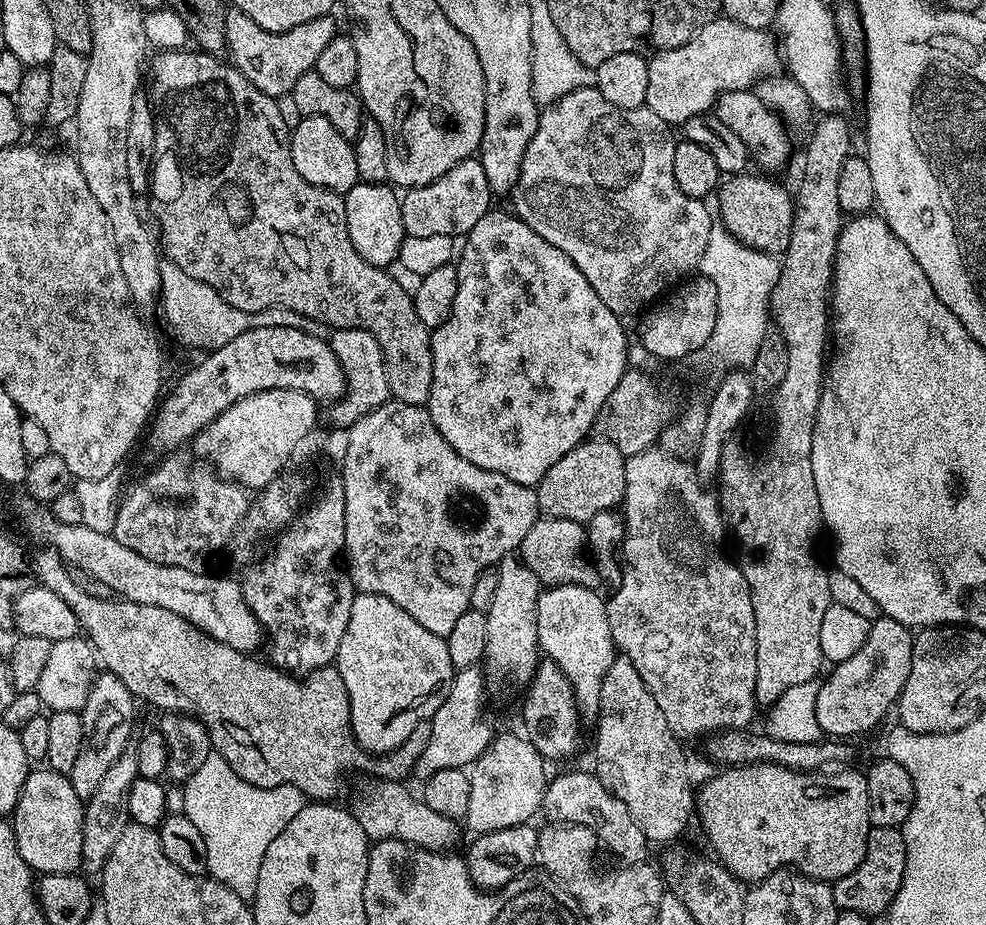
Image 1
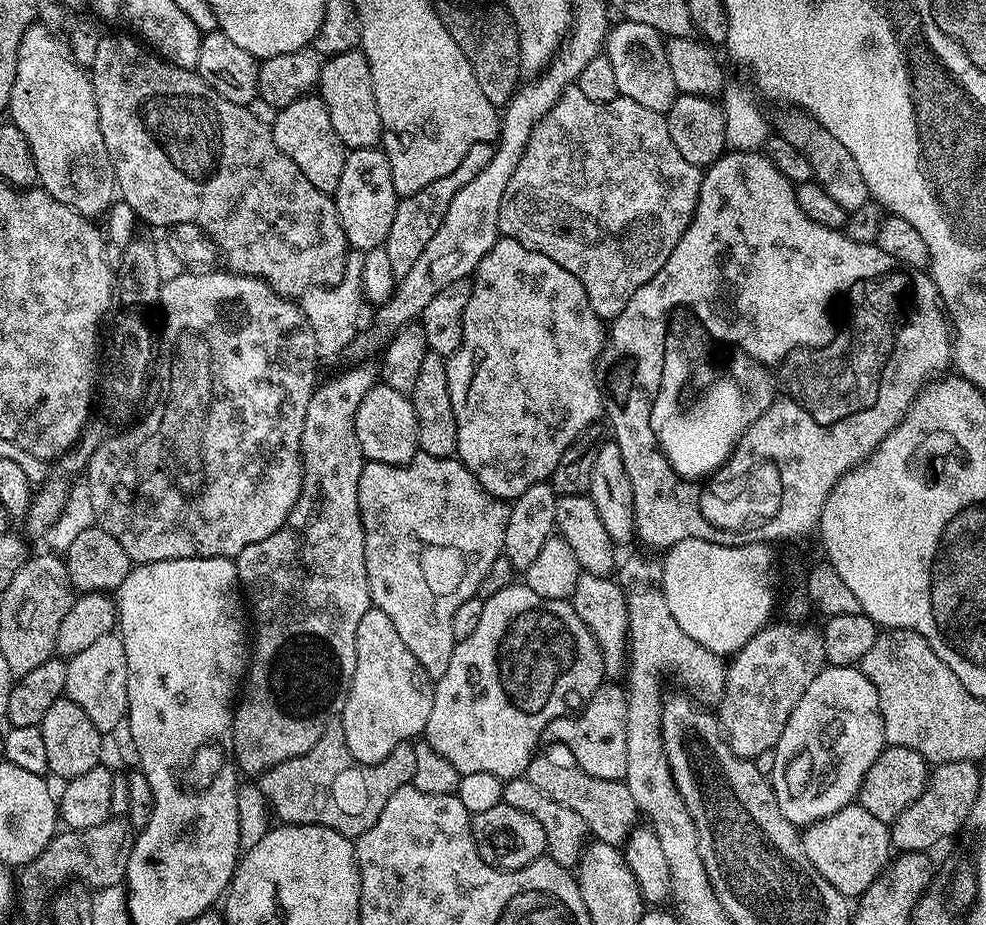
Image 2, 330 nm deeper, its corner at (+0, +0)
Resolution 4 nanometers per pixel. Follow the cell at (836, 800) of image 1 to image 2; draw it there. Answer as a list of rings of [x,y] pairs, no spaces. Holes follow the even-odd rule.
[[[858,802],[807,825],[803,829],[802,839],[806,858],[810,858],[818,874],[822,874],[822,878],[826,878],[834,890],[849,898],[859,898],[876,881],[890,863],[888,852],[893,851],[889,825],[874,818],[874,814],[870,814],[870,810]]]

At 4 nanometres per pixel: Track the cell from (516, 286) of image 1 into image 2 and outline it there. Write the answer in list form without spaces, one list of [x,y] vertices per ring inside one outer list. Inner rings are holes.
[[[500,236],[494,242],[490,254],[478,262],[475,272],[472,273],[472,293],[470,302],[466,302],[466,314],[462,318],[462,342],[454,354],[447,357],[448,361],[448,385],[450,386],[450,406],[454,410],[454,418],[458,422],[458,446],[456,456],[478,478],[478,482],[490,494],[494,494],[500,500],[511,502],[518,499],[530,486],[545,483],[558,466],[562,454],[580,438],[583,432],[589,431],[596,419],[601,419],[604,410],[604,397],[602,384],[598,379],[598,361],[606,343],[606,324],[601,320],[588,301],[588,291],[554,258],[546,258],[546,254],[538,254],[522,242],[518,242],[509,236]]]

